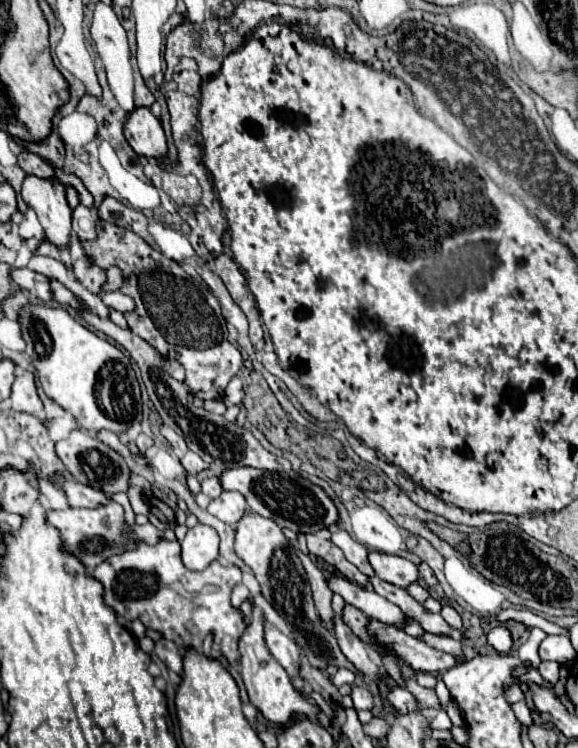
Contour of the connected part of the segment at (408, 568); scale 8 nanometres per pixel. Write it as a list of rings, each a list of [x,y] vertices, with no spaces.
[[[369,552],[369,564],[381,580],[401,588],[409,586],[419,576],[417,566],[401,556],[383,556],[383,552]]]

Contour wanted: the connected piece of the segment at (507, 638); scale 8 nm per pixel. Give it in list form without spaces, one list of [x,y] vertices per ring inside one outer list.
[[[499,624],[495,628],[489,630],[487,634],[487,644],[493,646],[497,652],[503,652],[503,654],[513,654],[513,638],[511,638],[511,632],[507,626]]]

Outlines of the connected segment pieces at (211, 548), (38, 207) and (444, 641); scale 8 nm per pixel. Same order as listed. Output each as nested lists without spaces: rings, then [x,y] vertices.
[[[197,524],[181,542],[181,558],[189,570],[203,570],[219,556],[219,536],[211,526]]]
[[[25,176],[23,200],[37,212],[47,240],[55,246],[67,246],[71,240],[71,208],[65,198],[65,186],[59,178],[39,180],[39,176]]]
[[[425,634],[421,640],[425,640],[429,646],[433,646],[437,650],[453,654],[459,662],[463,662],[463,652],[459,652],[459,642],[457,640],[453,640],[453,638],[439,638],[435,634]]]

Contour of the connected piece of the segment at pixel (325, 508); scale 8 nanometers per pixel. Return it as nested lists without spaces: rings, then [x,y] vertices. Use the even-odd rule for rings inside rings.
[[[229,468],[223,470],[219,476],[219,482],[223,490],[233,490],[239,492],[249,508],[273,522],[277,522],[281,528],[291,528],[293,532],[303,532],[303,534],[313,534],[325,526],[331,526],[337,522],[337,508],[331,502],[331,498],[315,484],[309,480],[297,476],[295,480],[287,472],[269,472],[269,470],[259,470],[259,468]]]

